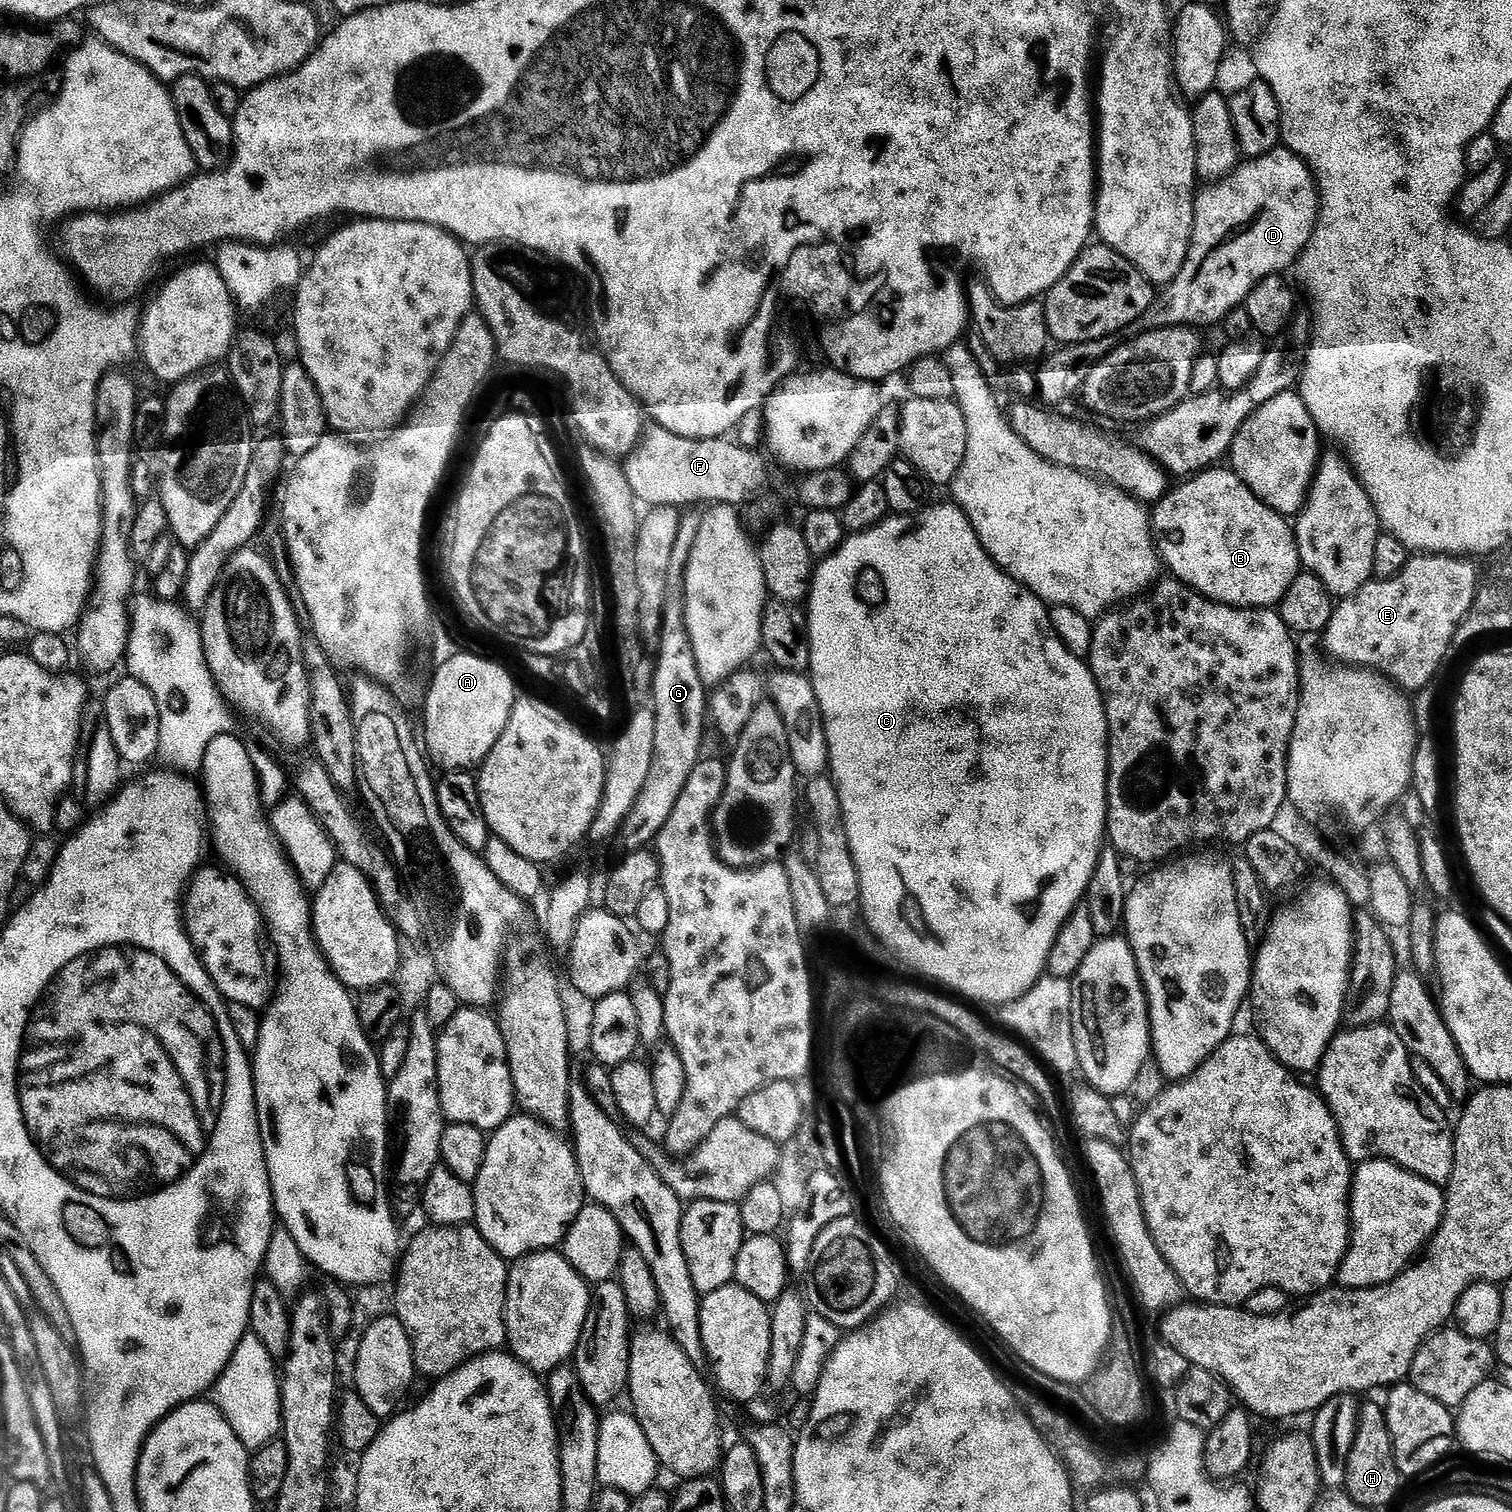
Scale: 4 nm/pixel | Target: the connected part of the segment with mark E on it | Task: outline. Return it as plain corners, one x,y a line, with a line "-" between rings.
1416,554
1398,574
1385,580
1373,578
1362,590
1343,597
1333,607
1332,617
1322,633
1323,651
1333,661
1349,666
1370,668
1384,673
1405,693
1416,694
1429,687
1432,675
1440,668
1448,647
1453,647
1458,626
1468,616
1476,597
1478,572
1471,559
1459,556
1433,556

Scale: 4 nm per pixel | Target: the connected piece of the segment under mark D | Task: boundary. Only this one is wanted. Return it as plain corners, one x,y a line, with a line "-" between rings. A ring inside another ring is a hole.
1283,146
1271,148
1264,156
1253,156
1245,159
1236,165
1227,176
1217,179
1209,188
1201,187
1197,191
1194,199
1194,226
1192,227
1192,241
1188,247
1188,257
1182,266
1182,270
1174,277
1171,284
1159,293
1158,303
1154,312
1160,315
1159,323
1164,326
1197,326
1196,324
1216,324
1219,325
1230,315
1235,308
1241,307
1247,301
1249,294
1254,290
1254,286
1267,276
1280,276
1288,267
1295,265
1304,252
1304,248
1310,242
1312,232
1316,228
1316,216
1320,213
1320,193
1316,186
1316,177
1312,175
1312,170
1308,163
1301,156
1296,156
1291,150

